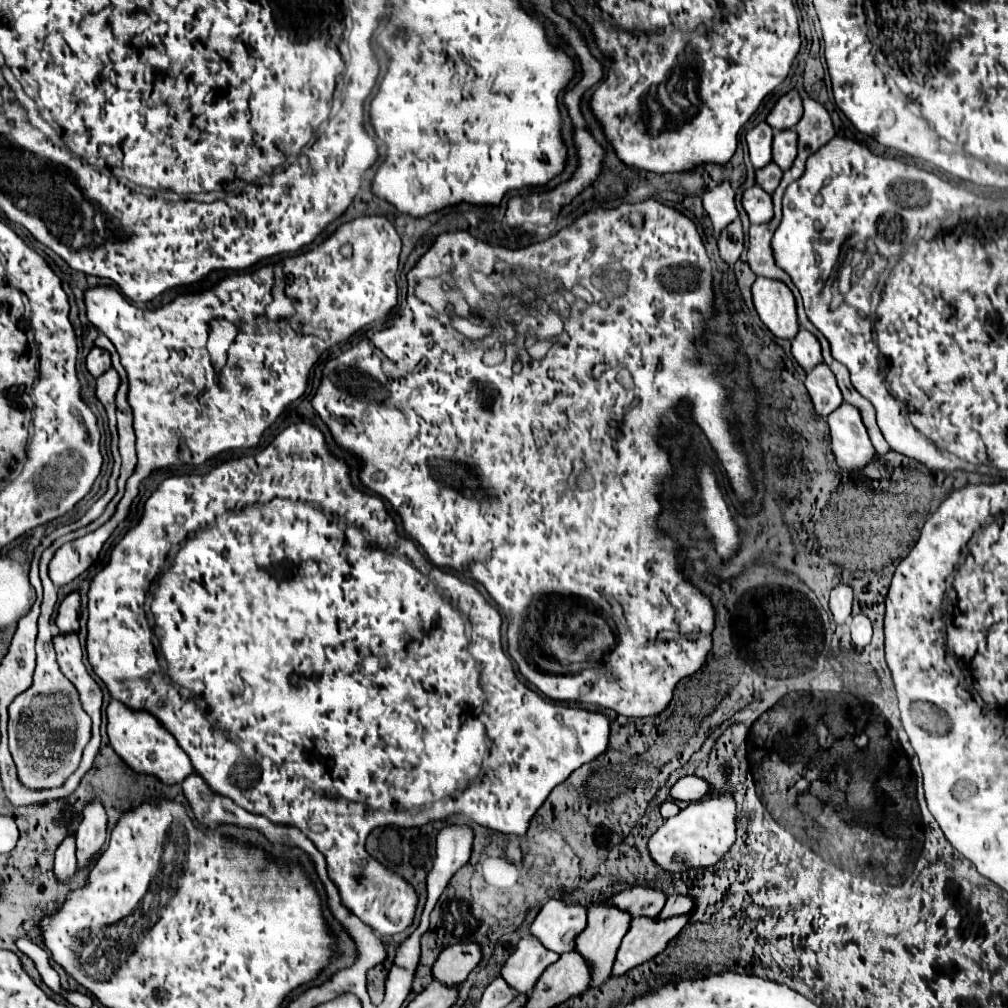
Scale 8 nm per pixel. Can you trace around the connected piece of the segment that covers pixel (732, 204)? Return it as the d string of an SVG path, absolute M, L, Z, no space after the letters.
M722 182L718 188L708 190L704 194L704 210L708 212L716 234L722 228L726 228L732 220L738 218L738 208L734 198L736 198L736 192L732 190L730 182Z

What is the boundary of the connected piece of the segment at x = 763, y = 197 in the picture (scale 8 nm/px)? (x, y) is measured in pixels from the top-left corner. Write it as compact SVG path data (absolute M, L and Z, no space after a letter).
M752 186L744 192L742 204L750 216L752 224L764 224L772 218L772 196L766 194L760 186Z

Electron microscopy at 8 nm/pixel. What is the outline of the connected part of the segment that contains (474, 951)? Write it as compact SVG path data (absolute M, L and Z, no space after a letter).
M478 942L452 944L442 950L432 968L432 974L436 980L452 986L464 982L468 974L480 964L480 960L482 960L482 948Z

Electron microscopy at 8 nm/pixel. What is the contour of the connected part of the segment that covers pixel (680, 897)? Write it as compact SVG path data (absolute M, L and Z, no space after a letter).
M674 894L668 898L664 910L658 914L660 918L670 918L670 916L678 916L678 914L688 914L694 910L694 898L684 896L684 894Z

